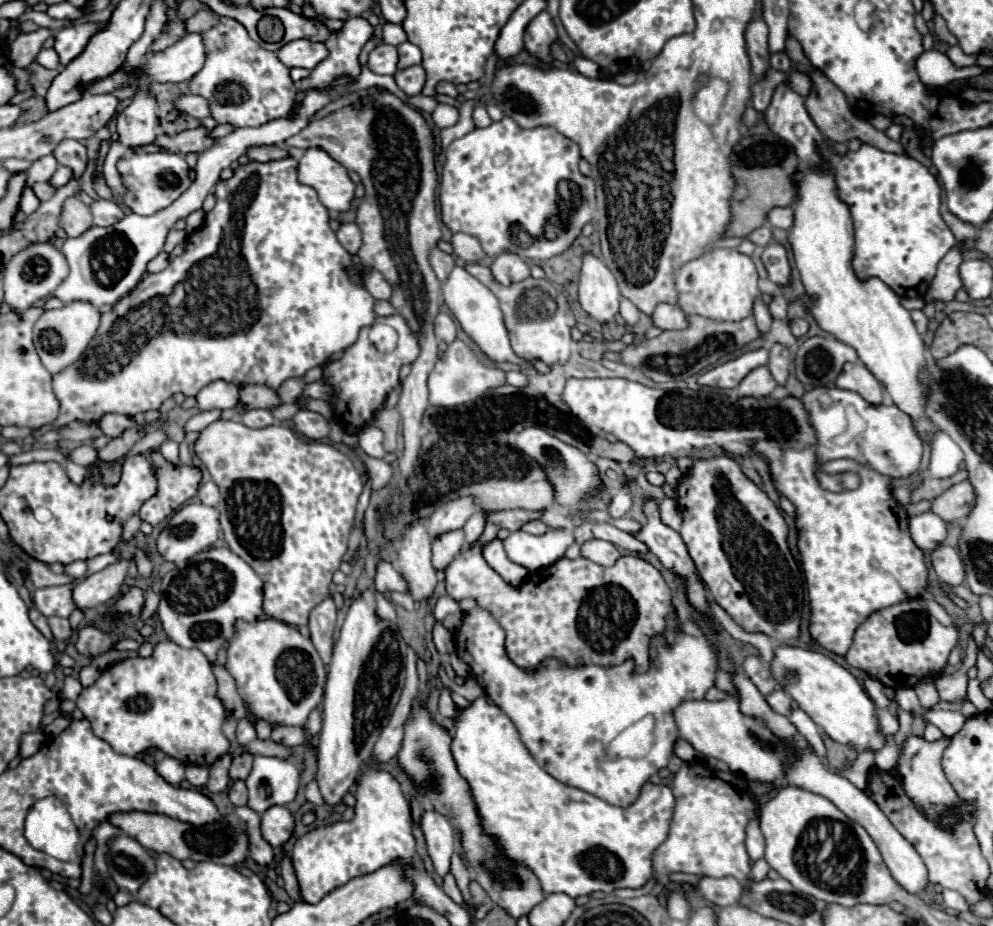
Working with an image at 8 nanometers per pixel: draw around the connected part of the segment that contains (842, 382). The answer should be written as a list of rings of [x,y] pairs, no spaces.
[[[859,362],[845,364],[843,372],[835,380],[835,386],[861,394],[869,404],[881,404],[883,402],[883,388],[881,388],[881,384],[869,372],[869,368],[859,364]]]

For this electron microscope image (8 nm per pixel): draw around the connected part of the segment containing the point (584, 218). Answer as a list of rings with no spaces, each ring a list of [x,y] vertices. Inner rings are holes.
[[[509,116],[493,122],[489,128],[475,128],[463,138],[453,140],[445,150],[445,166],[439,186],[443,222],[451,232],[475,236],[491,258],[505,248],[523,258],[553,258],[573,244],[595,210],[595,182],[591,176],[579,172],[579,158],[577,144],[553,128],[523,130],[515,120],[509,120]],[[523,230],[535,238],[535,244],[523,244]]]

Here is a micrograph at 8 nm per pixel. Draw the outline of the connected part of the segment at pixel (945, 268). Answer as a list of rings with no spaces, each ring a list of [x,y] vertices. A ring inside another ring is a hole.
[[[951,248],[943,260],[939,262],[937,274],[925,294],[925,300],[933,302],[951,302],[961,288],[961,278],[959,278],[959,264],[961,264],[961,250]]]

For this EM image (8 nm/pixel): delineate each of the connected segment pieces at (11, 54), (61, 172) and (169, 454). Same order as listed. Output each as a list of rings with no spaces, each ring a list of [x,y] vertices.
[[[39,28],[31,34],[25,34],[25,36],[19,36],[15,42],[11,42],[7,46],[7,58],[11,60],[13,66],[19,66],[19,68],[27,68],[35,56],[39,54],[43,42],[53,36],[53,30],[47,30],[47,28]]]
[[[57,168],[57,172],[53,174],[53,178],[49,180],[49,184],[53,186],[53,188],[61,188],[61,186],[65,186],[67,182],[71,180],[71,172],[69,172],[69,168]]]
[[[163,442],[163,444],[161,444],[161,454],[163,454],[163,456],[169,460],[169,462],[179,464],[179,460],[177,460],[179,446],[175,446],[175,442]]]

